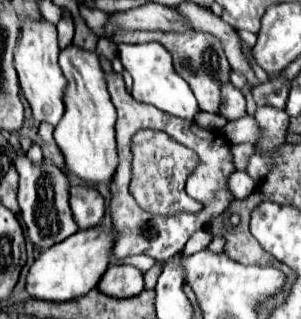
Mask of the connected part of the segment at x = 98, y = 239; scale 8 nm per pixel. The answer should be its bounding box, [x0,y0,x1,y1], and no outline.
[26,225,114,303]

